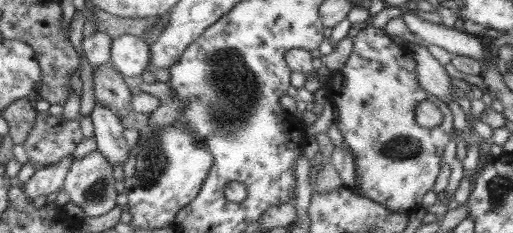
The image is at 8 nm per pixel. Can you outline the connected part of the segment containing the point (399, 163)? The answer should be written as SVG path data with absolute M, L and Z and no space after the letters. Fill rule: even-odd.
M366 26L353 37L353 50L348 56L346 63L344 63L340 69L331 70L330 75L328 75L326 79L324 87L327 103L332 104L339 113L337 126L342 134L343 141L345 141L346 145L352 149L355 175L357 177L357 186L362 189L362 195L395 212L409 213L421 207L420 203L422 201L422 197L424 197L424 194L428 193L428 191L434 187L436 177L438 177L438 173L440 173L440 161L443 159L445 147L454 132L452 112L450 111L450 108L446 105L446 102L434 97L419 84L415 68L416 64L417 63L413 58L413 53L409 49L406 49L404 44L394 43L384 29L376 28L374 26ZM420 102L432 102L439 109L442 120L438 127L428 129L427 127L422 127L416 123L415 109L418 107Z

